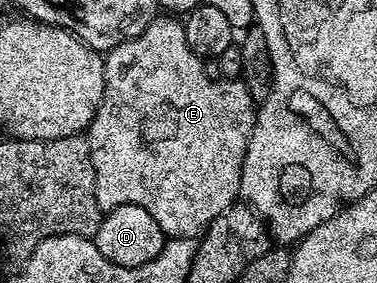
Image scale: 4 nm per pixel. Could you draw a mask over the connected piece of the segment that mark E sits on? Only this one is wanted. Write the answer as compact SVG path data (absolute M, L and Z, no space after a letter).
M163 17L152 19L150 25L146 25L146 29L142 29L142 33L138 33L133 39L122 41L104 55L104 92L100 97L100 104L96 107L94 117L86 128L86 138L90 149L90 161L94 169L93 191L96 194L96 206L100 208L101 212L112 211L118 205L138 205L142 209L146 209L146 213L150 213L157 228L163 234L165 231L165 236L187 241L187 239L195 240L197 237L203 236L205 229L214 221L214 217L218 217L218 213L222 213L229 205L237 202L240 194L242 165L248 152L252 126L256 124L257 108L243 82L225 81L220 77L211 79L204 72L205 60L196 55L194 49L190 49L190 45L186 41L183 22L176 17L168 18L172 19L163 19Z

